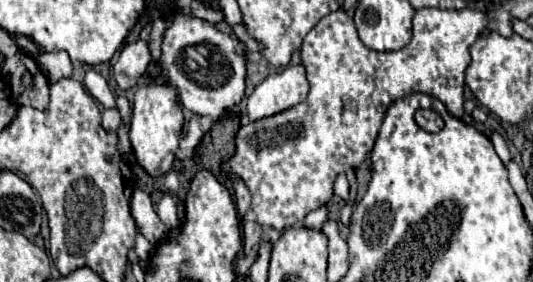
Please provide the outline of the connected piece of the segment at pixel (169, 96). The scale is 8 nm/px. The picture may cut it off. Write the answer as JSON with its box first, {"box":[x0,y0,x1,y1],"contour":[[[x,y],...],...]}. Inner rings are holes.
{"box":[130,85,182,177],"contour":[[[144,85],[136,91],[132,121],[130,121],[130,143],[138,165],[152,177],[166,175],[172,169],[178,143],[182,137],[182,109],[178,107],[178,95],[172,85]]]}

